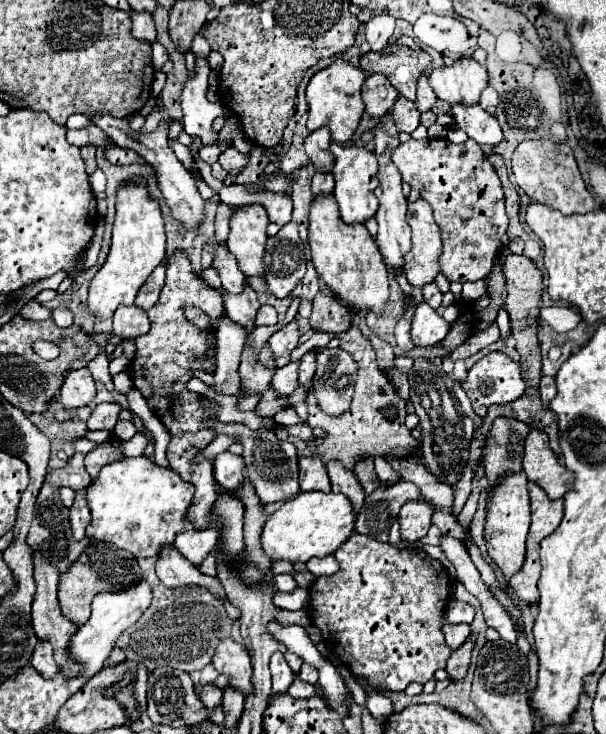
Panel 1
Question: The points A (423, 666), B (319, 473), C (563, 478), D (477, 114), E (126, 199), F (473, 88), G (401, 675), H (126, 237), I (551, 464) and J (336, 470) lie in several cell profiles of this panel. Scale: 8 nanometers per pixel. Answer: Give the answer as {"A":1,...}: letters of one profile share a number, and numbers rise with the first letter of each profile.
{"A":1,"B":2,"C":3,"D":4,"E":5,"F":6,"G":1,"H":5,"I":3,"J":7}

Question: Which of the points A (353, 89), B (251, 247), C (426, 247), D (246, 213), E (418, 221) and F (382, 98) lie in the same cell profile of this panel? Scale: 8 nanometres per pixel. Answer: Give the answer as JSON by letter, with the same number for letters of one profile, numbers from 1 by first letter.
{"A":1,"B":2,"C":3,"D":2,"E":3,"F":4}

